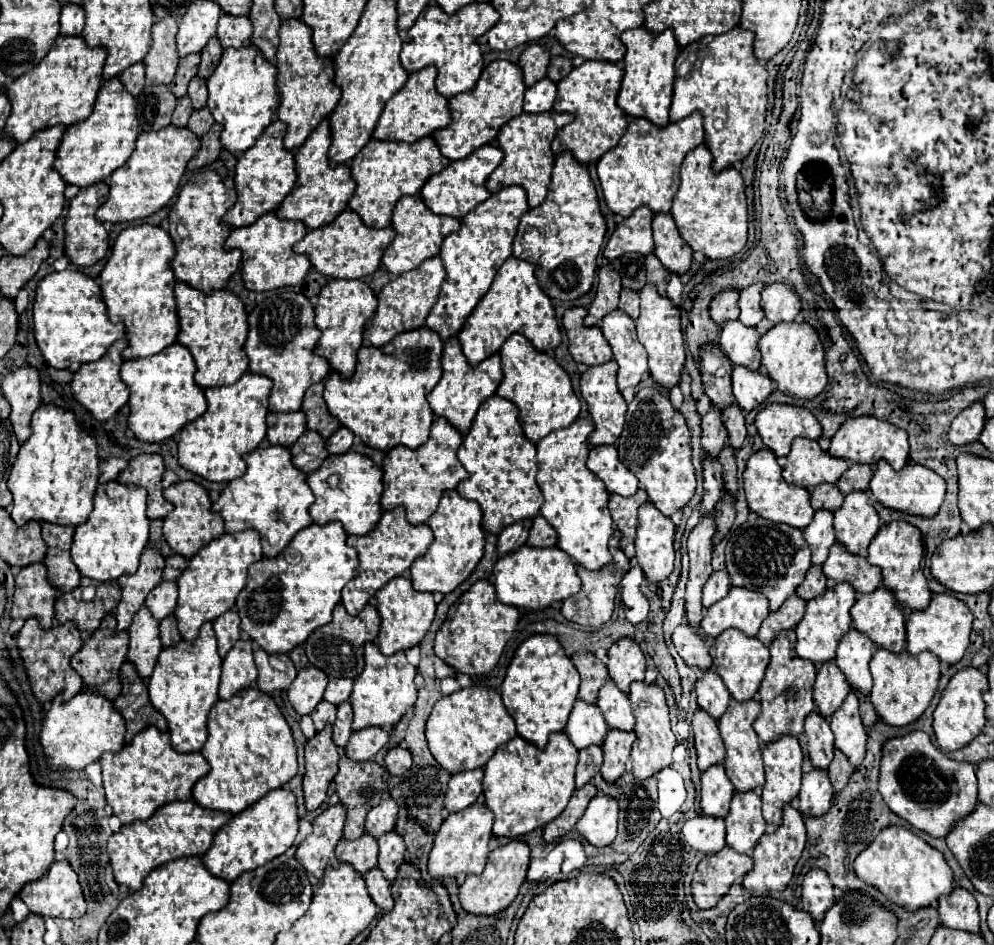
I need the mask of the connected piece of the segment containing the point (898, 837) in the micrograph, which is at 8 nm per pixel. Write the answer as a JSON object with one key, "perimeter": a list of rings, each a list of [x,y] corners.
{"perimeter":[[[903,826],[883,828],[873,844],[855,858],[855,872],[867,884],[879,888],[891,902],[897,902],[909,910],[933,904],[941,894],[953,890],[953,874],[945,856],[929,846],[923,838]]]}

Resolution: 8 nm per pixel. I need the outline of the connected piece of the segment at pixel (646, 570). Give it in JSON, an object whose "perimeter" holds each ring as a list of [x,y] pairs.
{"perimeter":[[[649,500],[639,508],[639,524],[635,536],[637,564],[649,582],[661,582],[673,572],[673,536],[675,524],[661,514]]]}

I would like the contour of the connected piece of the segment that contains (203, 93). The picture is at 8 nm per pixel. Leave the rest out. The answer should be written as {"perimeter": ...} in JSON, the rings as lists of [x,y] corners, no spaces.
{"perimeter":[[[195,76],[189,84],[189,96],[191,96],[191,102],[193,102],[193,108],[203,108],[207,104],[207,88],[205,88],[207,80],[199,80],[199,76]]]}

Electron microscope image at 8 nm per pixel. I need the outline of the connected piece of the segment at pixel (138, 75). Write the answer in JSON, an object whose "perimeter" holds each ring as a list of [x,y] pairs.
{"perimeter":[[[137,62],[137,64],[129,66],[129,68],[125,68],[125,72],[121,72],[121,82],[125,84],[125,88],[133,96],[137,96],[145,86],[145,64]]]}

